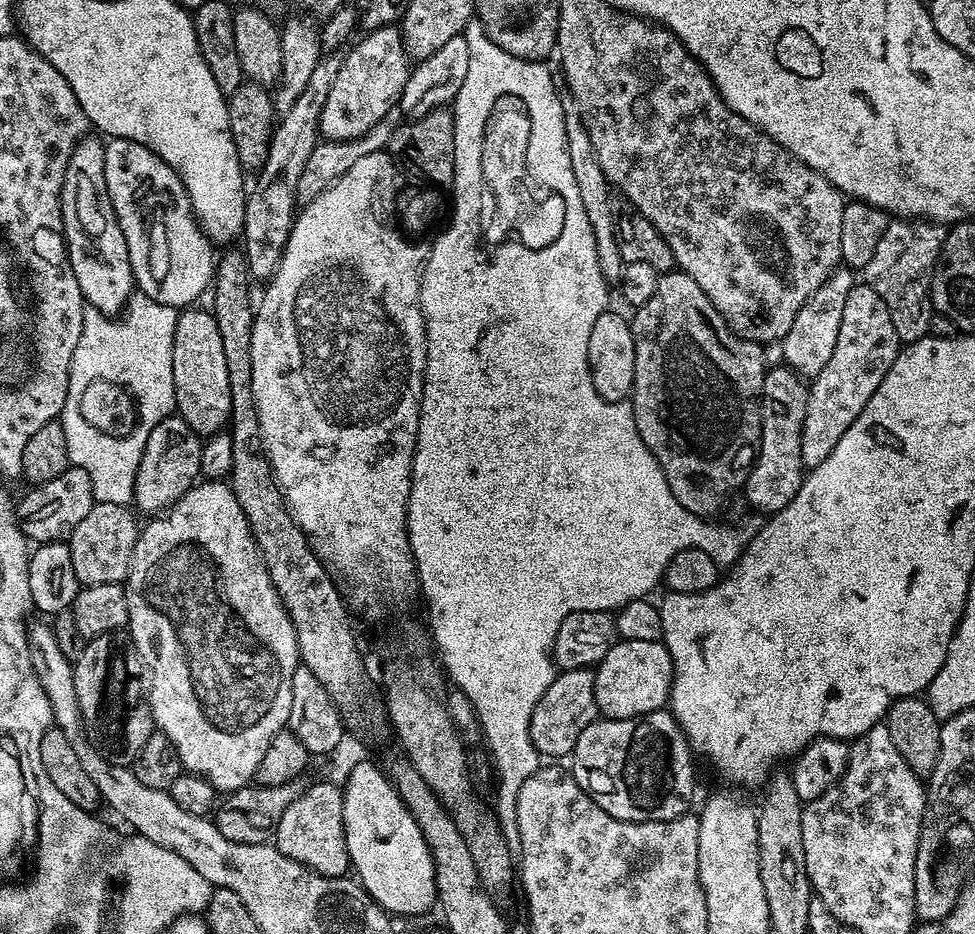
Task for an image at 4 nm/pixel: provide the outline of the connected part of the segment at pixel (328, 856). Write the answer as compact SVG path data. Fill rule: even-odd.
M309 783L304 793L286 806L286 814L282 814L282 822L278 822L274 833L276 849L286 854L286 858L294 858L294 862L312 868L323 876L345 875L349 871L350 861L344 841L343 805L344 790L339 783Z

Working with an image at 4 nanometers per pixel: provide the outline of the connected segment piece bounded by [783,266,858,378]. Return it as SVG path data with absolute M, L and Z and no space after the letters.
M841 266L831 272L822 282L822 286L818 286L818 290L810 294L802 310L798 310L798 318L794 318L794 323L784 336L784 364L794 369L799 376L813 378L830 361L838 340L838 330L842 323L842 310L845 309L846 298L849 297L851 288L858 283L857 277L852 276L855 276L853 269L847 266Z

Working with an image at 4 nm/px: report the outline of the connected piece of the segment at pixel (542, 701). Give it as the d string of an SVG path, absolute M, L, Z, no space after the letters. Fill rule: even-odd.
M591 667L561 671L550 682L550 690L538 698L534 714L530 718L530 738L539 750L541 757L571 757L582 730L590 726L597 718L596 698L594 694L595 671Z

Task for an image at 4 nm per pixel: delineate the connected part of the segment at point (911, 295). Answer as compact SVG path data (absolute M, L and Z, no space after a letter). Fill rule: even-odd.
M915 218L889 221L886 233L874 248L874 255L862 270L863 281L884 300L900 342L912 344L929 335L934 309L931 302L933 270L940 258L947 227Z

